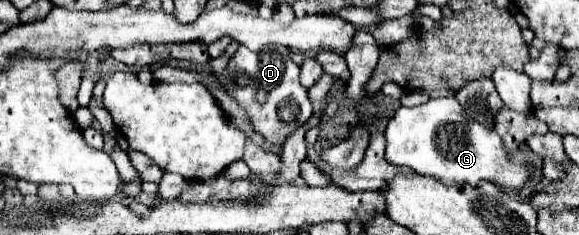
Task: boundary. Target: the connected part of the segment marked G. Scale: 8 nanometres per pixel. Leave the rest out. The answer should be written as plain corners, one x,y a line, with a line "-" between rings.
455,97
429,99
419,107
399,107
389,119
385,139
385,159
389,163
409,167
441,183
467,183
477,187
481,181
491,181
499,187
521,189
529,179
529,163
511,157
495,131
481,127
477,121
469,125

